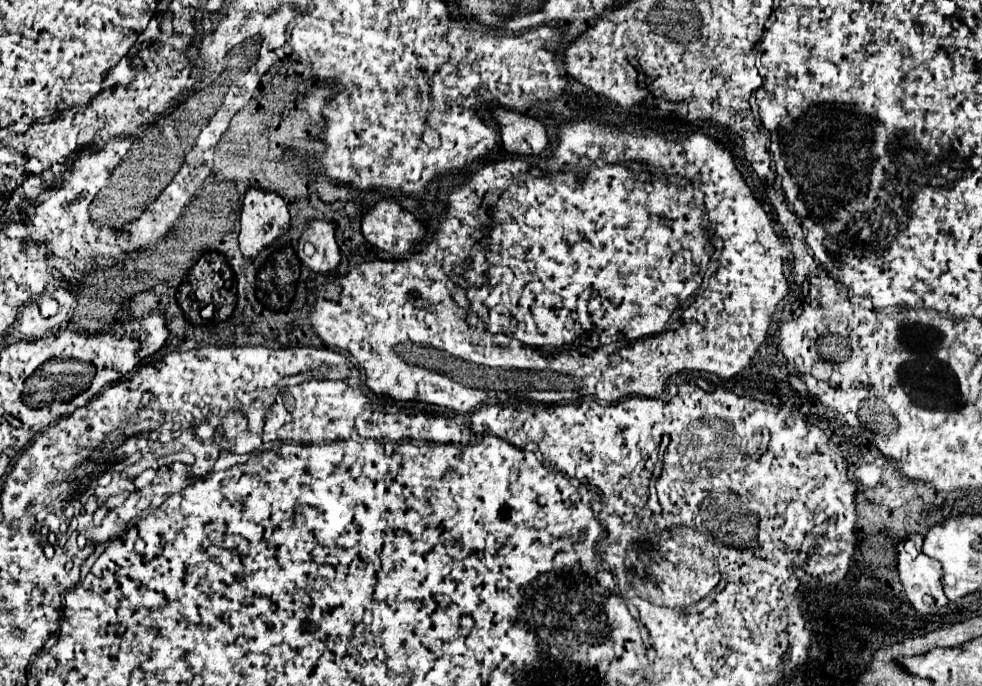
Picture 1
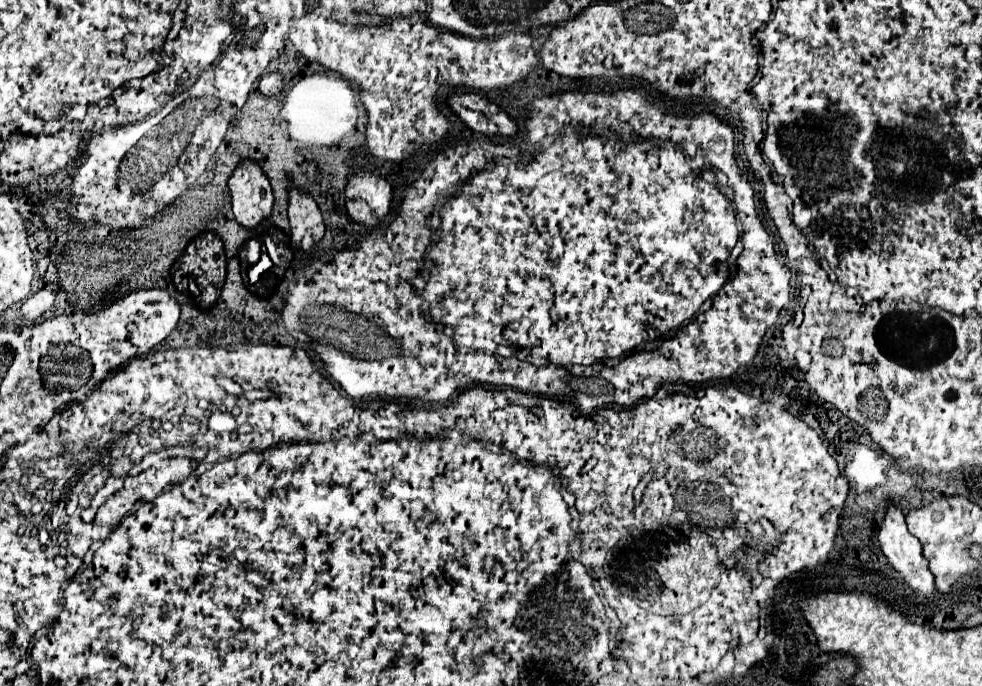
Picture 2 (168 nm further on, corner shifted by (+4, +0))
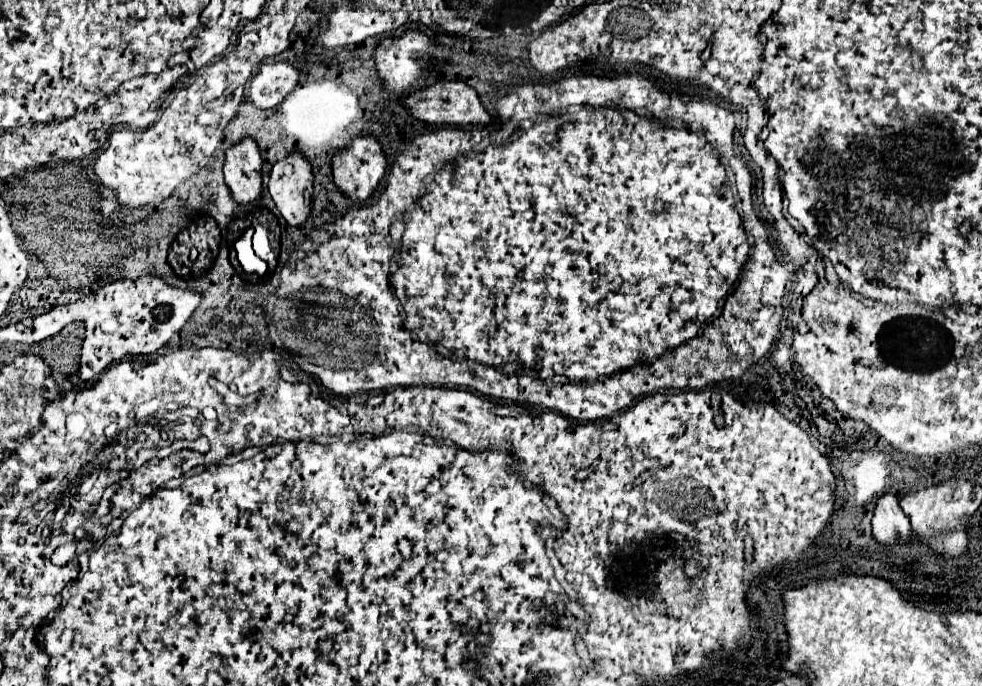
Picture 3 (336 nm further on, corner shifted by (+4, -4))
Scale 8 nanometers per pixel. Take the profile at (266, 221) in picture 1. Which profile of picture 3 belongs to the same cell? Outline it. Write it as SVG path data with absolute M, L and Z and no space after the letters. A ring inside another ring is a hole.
M242 138L238 144L226 150L224 160L224 178L232 192L232 198L238 204L248 204L256 200L262 192L260 178L262 158L258 152L258 144L252 138Z

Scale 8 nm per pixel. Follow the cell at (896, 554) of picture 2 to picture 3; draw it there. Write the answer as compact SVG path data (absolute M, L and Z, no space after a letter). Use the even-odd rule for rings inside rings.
M884 494L876 502L872 518L872 534L882 544L894 544L898 538L910 536L910 520L898 504L898 496Z

